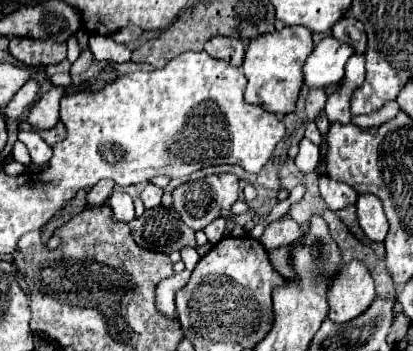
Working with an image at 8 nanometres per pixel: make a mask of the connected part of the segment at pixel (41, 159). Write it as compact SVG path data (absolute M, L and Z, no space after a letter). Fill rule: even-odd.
M20 130L18 133L18 140L22 144L26 144L30 156L32 156L32 164L36 166L46 166L52 158L52 148L38 136L34 130Z

